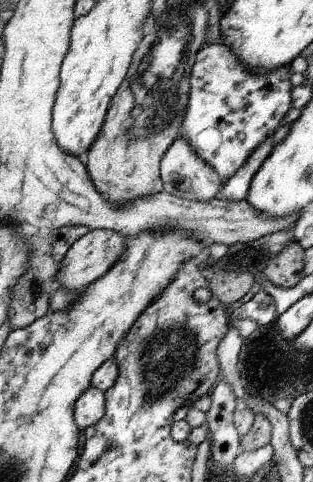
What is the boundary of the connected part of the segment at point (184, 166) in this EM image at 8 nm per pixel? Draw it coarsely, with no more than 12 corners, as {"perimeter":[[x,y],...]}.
{"perimeter":[[178,137],[161,162],[164,191],[214,198],[222,178]]}

